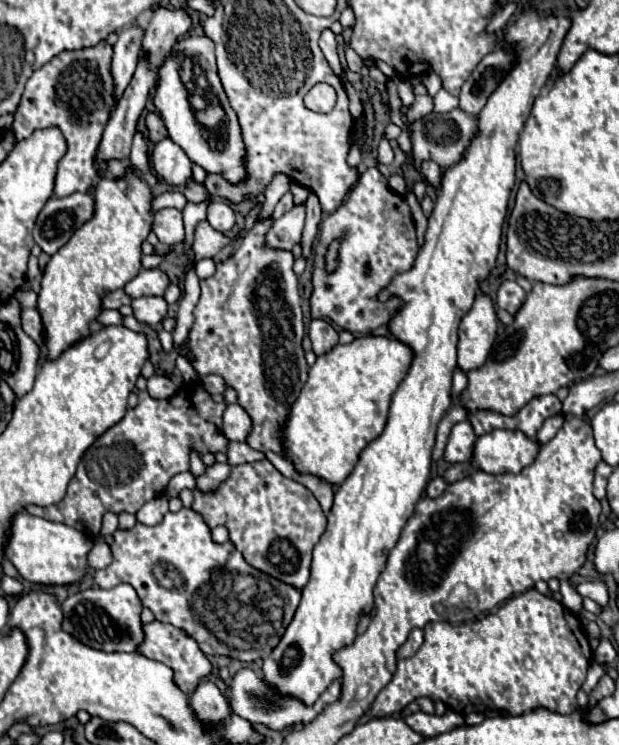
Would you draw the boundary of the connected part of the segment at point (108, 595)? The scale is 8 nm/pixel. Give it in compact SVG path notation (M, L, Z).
M119 584L115 588L89 588L69 596L63 604L65 622L63 628L73 634L83 644L103 650L103 652L135 652L139 644L145 640L141 610L143 604L137 592L129 584Z

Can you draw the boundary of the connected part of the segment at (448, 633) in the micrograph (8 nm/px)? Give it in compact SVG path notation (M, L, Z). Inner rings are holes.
M535 588L513 596L495 614L487 614L481 620L453 626L449 622L429 622L425 628L423 646L411 656L397 662L397 672L393 680L379 692L371 706L373 718L393 716L401 712L415 698L427 696L431 700L443 700L449 710L467 716L471 712L485 712L487 698L497 710L505 710L511 716L521 716L529 710L545 708L557 714L571 714L577 710L577 700L573 708L573 698L585 682L587 668L591 664L591 648L587 636L579 628L579 620L561 602L539 594Z

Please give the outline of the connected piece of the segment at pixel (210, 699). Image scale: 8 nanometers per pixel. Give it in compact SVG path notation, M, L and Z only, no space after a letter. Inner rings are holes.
M209 680L199 682L199 686L193 690L191 708L195 710L197 720L201 720L207 726L215 726L215 724L223 722L225 718L229 718L229 714L231 714L227 698Z

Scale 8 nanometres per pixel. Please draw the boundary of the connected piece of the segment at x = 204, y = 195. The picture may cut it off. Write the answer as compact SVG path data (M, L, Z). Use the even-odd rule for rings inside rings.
M189 180L189 182L185 184L185 188L183 188L183 196L185 196L189 202L199 204L199 202L203 202L203 200L209 198L209 192L207 192L207 188L205 188L203 184L199 184L199 182L195 182L195 180Z

